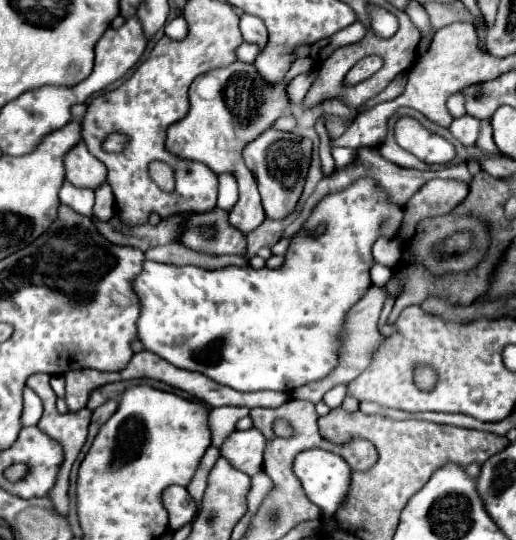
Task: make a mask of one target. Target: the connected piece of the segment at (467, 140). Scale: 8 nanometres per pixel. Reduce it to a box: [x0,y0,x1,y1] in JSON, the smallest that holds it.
[448,115,478,147]

